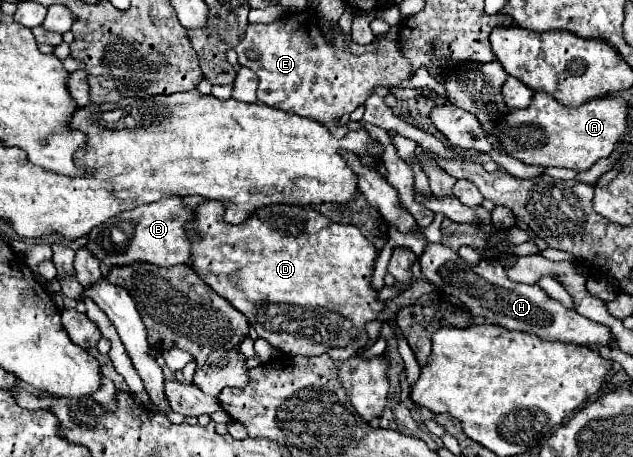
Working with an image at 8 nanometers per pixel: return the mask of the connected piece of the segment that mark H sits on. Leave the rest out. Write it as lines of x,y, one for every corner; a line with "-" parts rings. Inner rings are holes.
426,244
422,256
418,258
422,266
422,276
434,284
438,290
456,296
472,316
482,316
490,324
498,324
506,330
530,332
542,340
576,342
584,346
606,346
612,342
610,328
596,324
576,310
564,308
558,300
550,298
538,284
518,284
506,276
506,270
498,260
480,260
478,264
466,264
454,250
444,244

